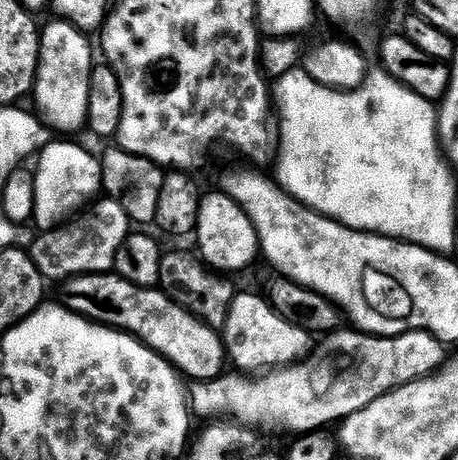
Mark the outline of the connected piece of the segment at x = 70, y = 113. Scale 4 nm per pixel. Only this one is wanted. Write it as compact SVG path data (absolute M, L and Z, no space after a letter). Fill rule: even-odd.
M53 19L40 32L39 67L33 97L37 99L44 124L54 132L71 133L86 126L89 81L95 65L87 39L84 32L60 19Z

